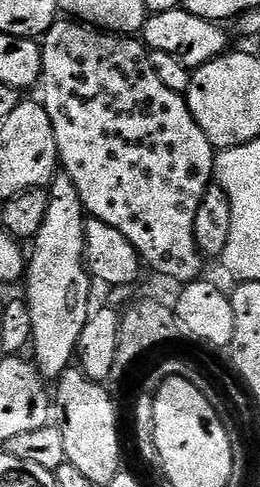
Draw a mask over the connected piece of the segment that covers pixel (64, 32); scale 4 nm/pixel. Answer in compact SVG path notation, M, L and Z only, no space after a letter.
M60 17L42 36L40 52L42 53L44 72L40 75L38 91L44 94L42 102L50 117L50 125L54 125L54 141L58 145L60 167L63 170L68 170L68 175L72 178L69 179L71 184L76 186L84 201L85 212L91 218L118 229L118 233L122 233L122 237L126 237L126 241L130 241L130 245L134 245L134 249L139 253L141 260L147 266L149 263L158 274L165 275L168 279L177 279L177 284L180 285L196 282L197 279L201 278L203 271L200 270L203 269L204 262L206 262L205 256L196 246L196 218L202 201L209 194L210 188L208 186L213 186L214 183L218 151L217 148L213 147L210 137L206 137L206 133L202 131L198 121L194 121L188 108L187 98L184 95L174 93L174 89L166 89L166 85L162 85L158 73L154 73L149 48L145 47L143 42L136 37L105 33L99 27L89 27L87 23L73 21L68 17Z

